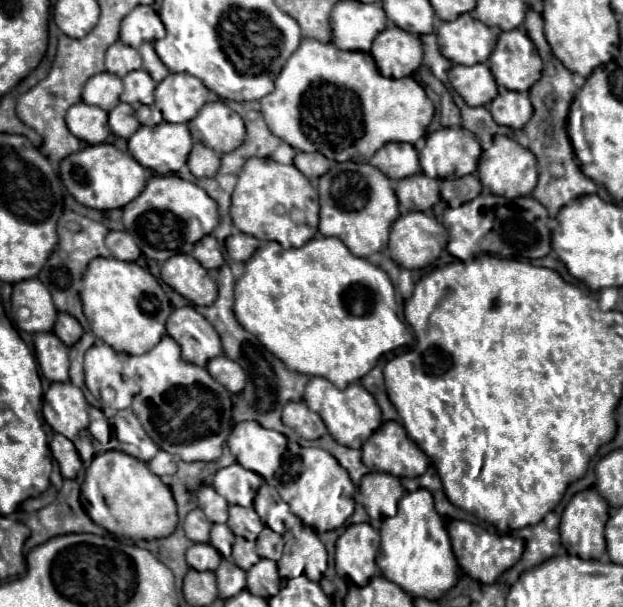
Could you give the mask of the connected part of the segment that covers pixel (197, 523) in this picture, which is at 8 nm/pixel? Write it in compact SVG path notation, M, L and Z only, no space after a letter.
M193 509L187 519L185 519L185 535L195 541L195 543L207 543L209 541L209 531L211 531L211 523L207 521L207 517L203 515L201 509Z

